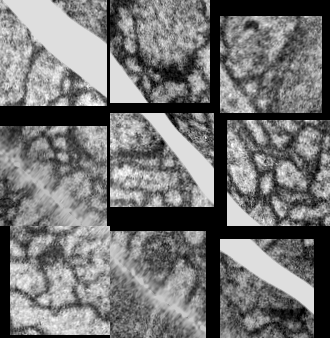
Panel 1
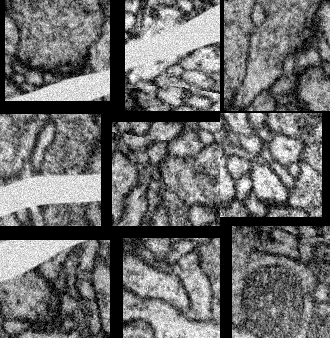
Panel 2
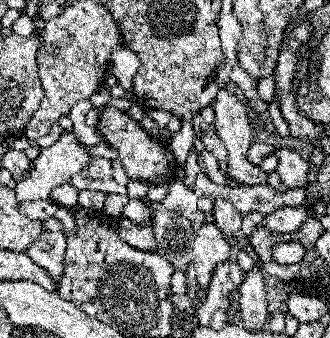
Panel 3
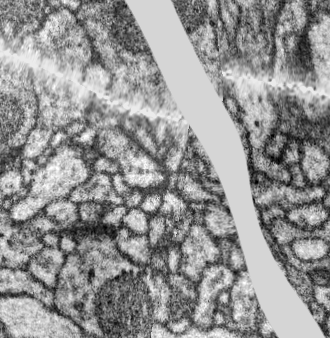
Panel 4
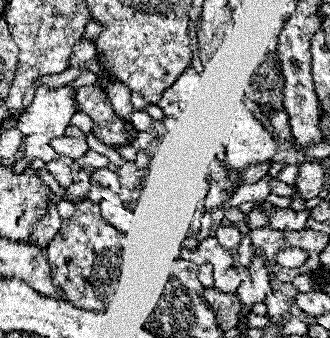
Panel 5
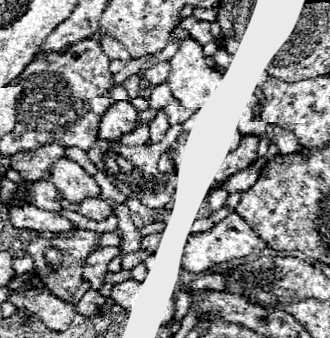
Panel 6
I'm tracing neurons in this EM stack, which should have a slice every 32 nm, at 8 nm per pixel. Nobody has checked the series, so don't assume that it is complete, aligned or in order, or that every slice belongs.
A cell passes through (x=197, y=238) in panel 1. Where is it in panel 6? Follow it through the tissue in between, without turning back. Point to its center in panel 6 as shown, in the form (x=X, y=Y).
(x=96, y=209)

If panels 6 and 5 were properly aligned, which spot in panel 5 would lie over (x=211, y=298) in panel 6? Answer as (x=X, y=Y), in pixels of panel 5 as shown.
(x=298, y=125)

